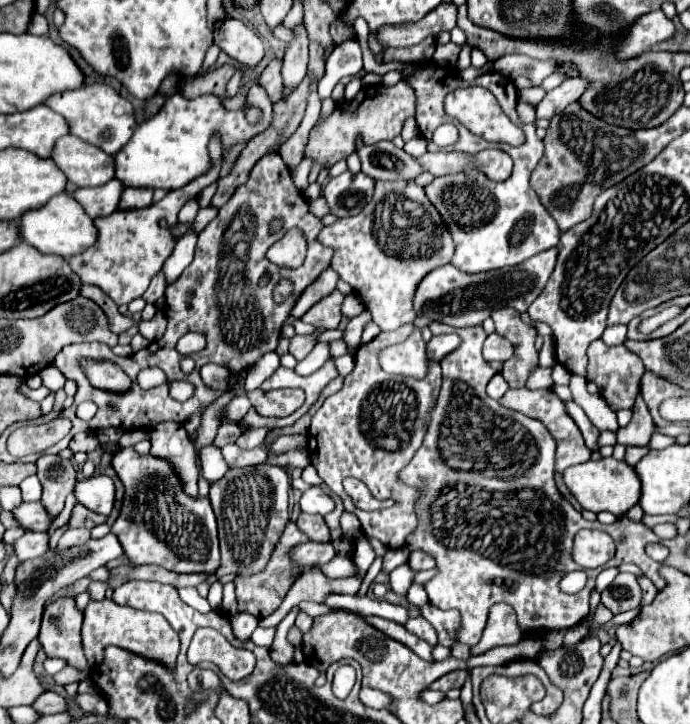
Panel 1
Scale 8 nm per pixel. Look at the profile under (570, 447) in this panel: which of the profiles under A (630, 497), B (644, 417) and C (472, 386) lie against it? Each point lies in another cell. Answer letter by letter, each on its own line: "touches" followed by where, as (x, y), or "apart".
A: touches (576, 464)
B: apart
C: touches (533, 418)

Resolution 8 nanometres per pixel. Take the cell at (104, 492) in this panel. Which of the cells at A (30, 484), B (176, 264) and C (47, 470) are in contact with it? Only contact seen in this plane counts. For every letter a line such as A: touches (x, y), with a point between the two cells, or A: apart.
A: apart
B: apart
C: touches (75, 483)

